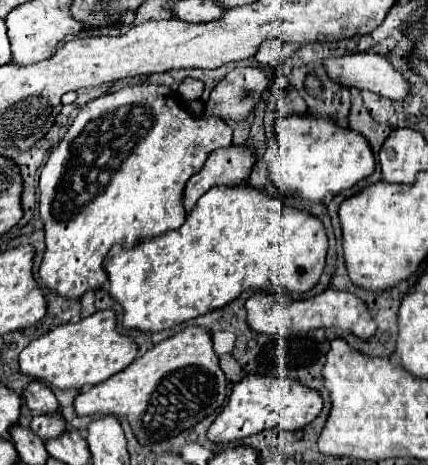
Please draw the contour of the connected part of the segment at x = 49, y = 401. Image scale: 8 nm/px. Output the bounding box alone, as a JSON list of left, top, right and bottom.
[22,382,58,414]

